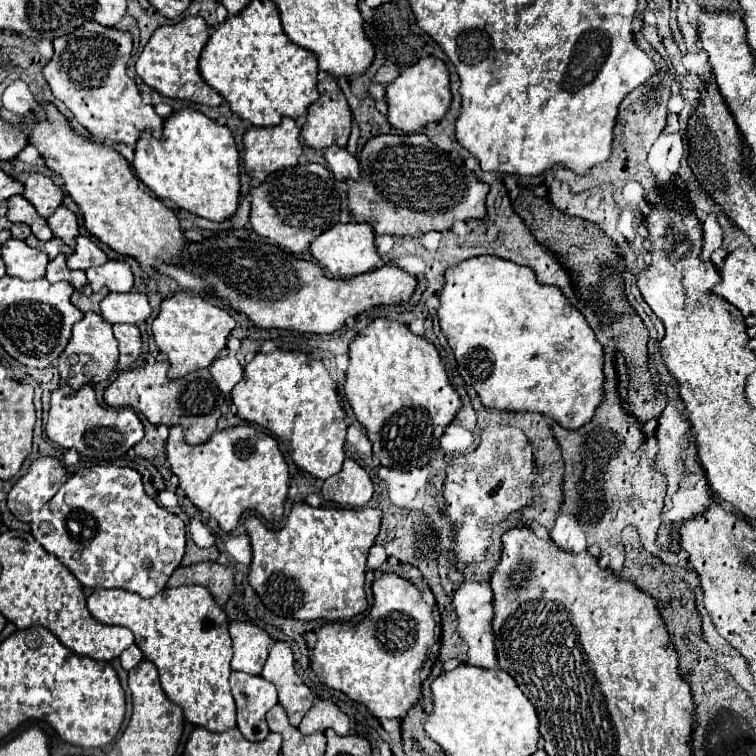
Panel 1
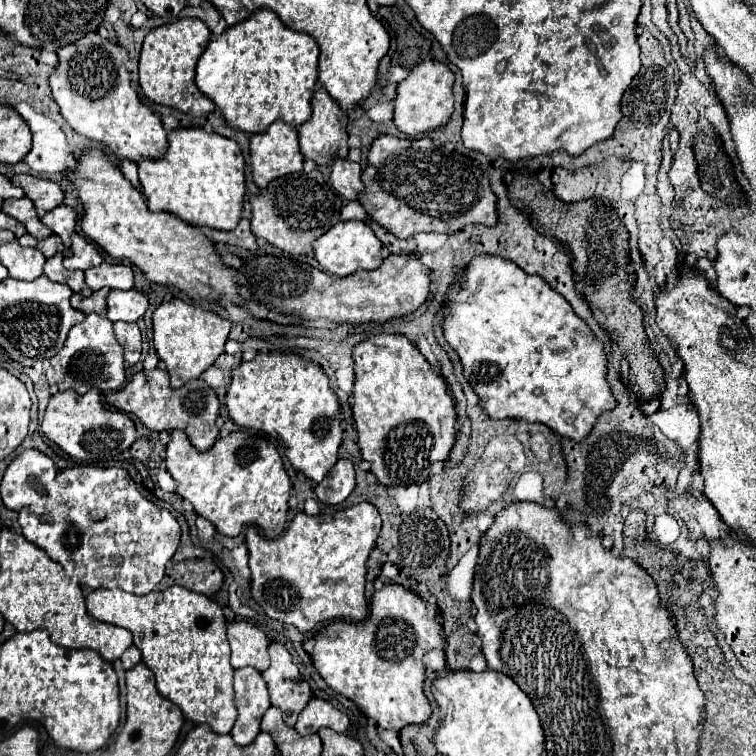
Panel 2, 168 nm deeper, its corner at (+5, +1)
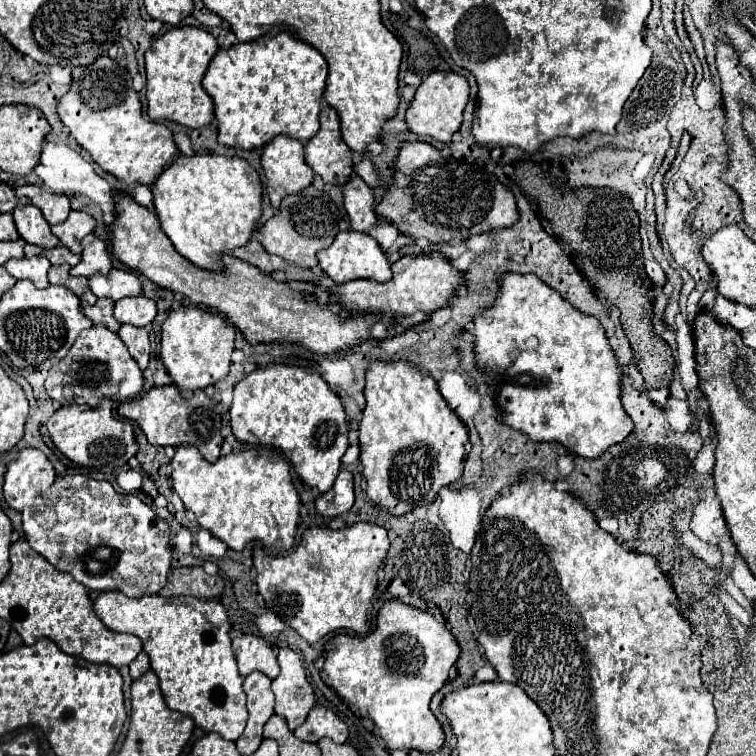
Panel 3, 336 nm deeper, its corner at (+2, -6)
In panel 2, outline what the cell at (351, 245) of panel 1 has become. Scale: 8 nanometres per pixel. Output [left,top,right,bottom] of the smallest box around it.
[313,222,383,276]

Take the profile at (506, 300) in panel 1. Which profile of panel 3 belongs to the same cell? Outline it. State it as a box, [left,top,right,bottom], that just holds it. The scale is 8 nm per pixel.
[474,273,634,459]

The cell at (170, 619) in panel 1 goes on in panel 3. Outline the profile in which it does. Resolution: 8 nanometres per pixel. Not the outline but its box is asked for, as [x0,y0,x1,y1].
[94,591,248,741]

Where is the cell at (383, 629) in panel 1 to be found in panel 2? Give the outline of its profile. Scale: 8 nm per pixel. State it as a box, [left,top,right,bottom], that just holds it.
[313,584,441,730]

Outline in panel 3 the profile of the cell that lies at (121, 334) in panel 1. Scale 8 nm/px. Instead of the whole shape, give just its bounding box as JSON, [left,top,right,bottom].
[120,325,150,369]

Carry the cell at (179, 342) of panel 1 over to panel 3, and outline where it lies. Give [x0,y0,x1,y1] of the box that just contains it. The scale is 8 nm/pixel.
[160,307,234,397]

